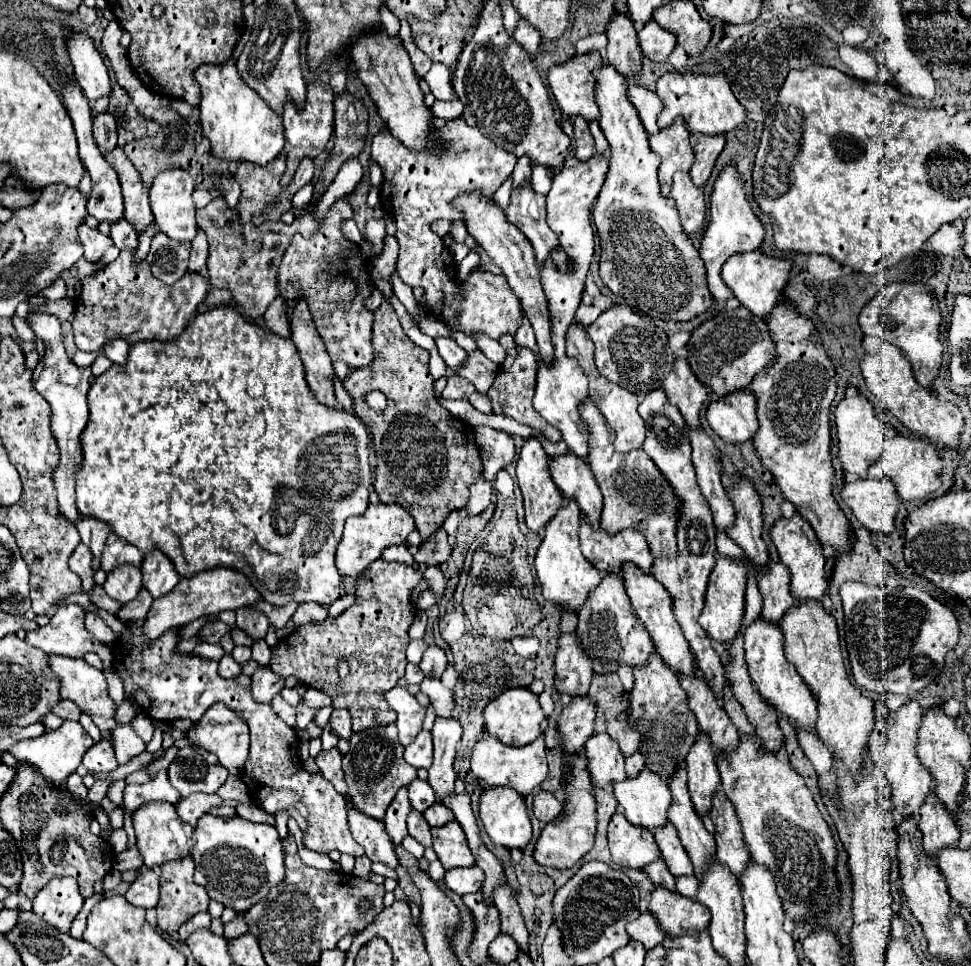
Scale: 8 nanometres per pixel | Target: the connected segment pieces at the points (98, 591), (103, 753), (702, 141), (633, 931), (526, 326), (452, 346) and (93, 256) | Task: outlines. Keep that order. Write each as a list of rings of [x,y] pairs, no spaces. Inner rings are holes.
[[[95,584],[93,590],[89,592],[89,600],[91,600],[91,604],[95,604],[99,610],[107,610],[109,614],[115,614],[115,616],[117,616],[117,614],[121,612],[121,608],[123,608],[123,604],[117,604],[117,600],[109,598],[99,584]]]
[[[99,740],[97,744],[93,744],[83,756],[83,766],[89,772],[111,772],[111,770],[115,770],[119,764],[115,758],[113,744],[109,740]]]
[[[691,134],[691,146],[695,152],[695,164],[691,168],[691,180],[697,188],[703,188],[713,166],[715,160],[719,156],[719,152],[725,146],[725,136],[717,134],[717,136],[707,136],[707,134]]]
[[[643,912],[637,920],[627,924],[627,932],[633,940],[639,940],[647,950],[655,948],[657,944],[661,944],[665,940],[665,932],[659,926],[657,918],[653,912]]]
[[[523,316],[523,320],[521,320],[521,324],[519,324],[519,330],[513,334],[513,338],[515,338],[517,346],[525,346],[525,348],[531,348],[531,350],[537,348],[533,328],[531,328],[531,324],[529,324],[529,320],[527,320],[525,316]]]
[[[437,336],[435,338],[435,344],[437,344],[437,350],[441,354],[441,358],[445,360],[447,366],[451,366],[453,370],[459,368],[459,364],[465,360],[467,352],[463,348],[457,346],[457,342],[453,338],[447,338],[447,336]]]
[[[81,224],[77,230],[79,230],[79,240],[81,240],[83,248],[85,248],[85,254],[83,256],[89,262],[97,262],[101,258],[101,254],[113,244],[111,242],[111,236],[101,234],[97,228],[89,228],[89,226]]]

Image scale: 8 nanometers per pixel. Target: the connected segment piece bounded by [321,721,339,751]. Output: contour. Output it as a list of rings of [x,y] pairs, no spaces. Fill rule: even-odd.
[[[330,722],[326,724],[323,728],[322,734],[322,750],[330,750],[331,748],[337,746],[339,738],[335,735],[335,733],[330,729]]]

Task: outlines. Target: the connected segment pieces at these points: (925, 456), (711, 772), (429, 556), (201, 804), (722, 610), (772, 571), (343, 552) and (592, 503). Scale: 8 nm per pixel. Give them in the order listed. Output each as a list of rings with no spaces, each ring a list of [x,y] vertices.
[[[895,434],[893,438],[887,438],[883,442],[883,454],[871,466],[869,476],[893,480],[901,500],[927,500],[941,486],[941,470],[943,470],[943,460],[935,444],[931,444],[925,438],[911,438],[911,436]]]
[[[705,732],[697,734],[685,760],[689,770],[689,794],[695,810],[699,816],[707,814],[711,810],[711,796],[719,786],[719,772],[715,766],[713,744],[709,744]]]
[[[437,528],[429,540],[419,544],[415,562],[427,566],[439,566],[449,558],[449,554],[451,554],[451,544],[447,540],[447,532],[443,528]]]
[[[197,794],[197,796],[187,796],[187,798],[181,798],[181,802],[175,804],[177,808],[177,814],[181,816],[181,820],[185,820],[187,824],[195,826],[197,820],[207,814],[209,810],[213,808],[219,808],[223,804],[223,800],[213,794],[213,796],[205,796],[205,794]]]
[[[717,558],[715,568],[709,576],[709,586],[705,594],[705,608],[699,616],[699,624],[703,630],[717,642],[729,646],[735,636],[741,632],[743,616],[745,616],[745,586],[747,586],[747,568],[743,562],[733,558]]]
[[[767,562],[767,570],[759,578],[759,590],[763,594],[761,612],[773,622],[779,622],[795,602],[789,592],[789,568],[783,562]]]
[[[369,504],[361,516],[351,516],[345,522],[343,538],[337,546],[337,568],[343,576],[361,576],[361,572],[381,556],[389,544],[401,544],[413,532],[413,516],[401,504]]]
[[[567,450],[563,456],[551,458],[549,470],[553,482],[559,486],[563,496],[573,498],[587,516],[587,520],[597,528],[603,508],[603,496],[587,460]]]

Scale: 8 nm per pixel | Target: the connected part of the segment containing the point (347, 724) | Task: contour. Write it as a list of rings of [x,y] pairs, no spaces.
[[[337,708],[331,714],[331,726],[337,732],[339,738],[349,738],[353,734],[351,730],[351,714],[347,708]]]

